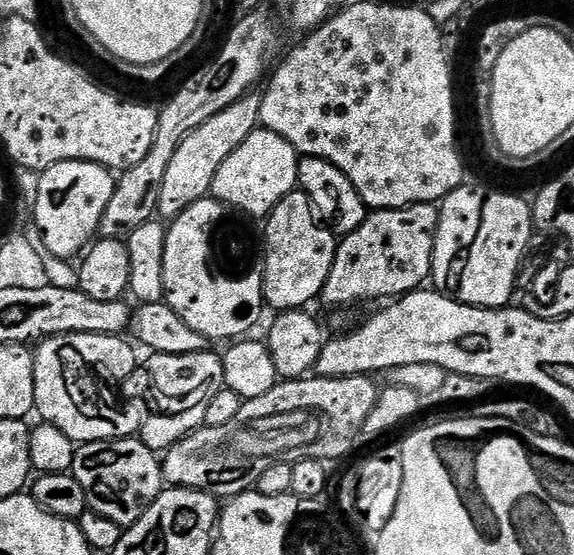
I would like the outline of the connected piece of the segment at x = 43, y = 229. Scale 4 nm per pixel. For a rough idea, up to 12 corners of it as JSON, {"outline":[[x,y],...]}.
{"outline":[[101,164],[40,173],[34,225],[50,253],[79,257],[117,177]]}

